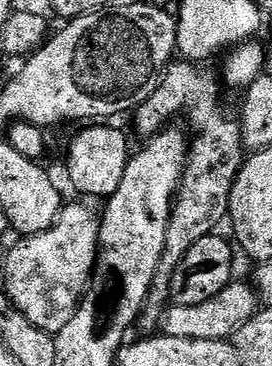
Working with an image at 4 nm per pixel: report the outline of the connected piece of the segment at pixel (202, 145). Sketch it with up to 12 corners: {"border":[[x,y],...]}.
{"border":[[174,61],[133,112],[142,137],[186,115],[166,252],[140,327],[171,302],[180,261],[227,218],[244,162],[209,66]]}

